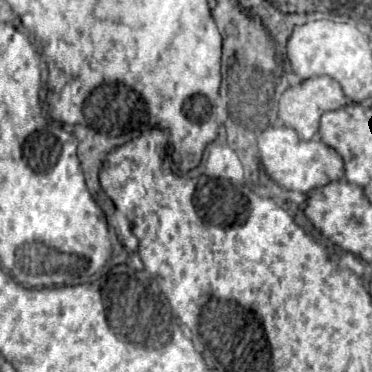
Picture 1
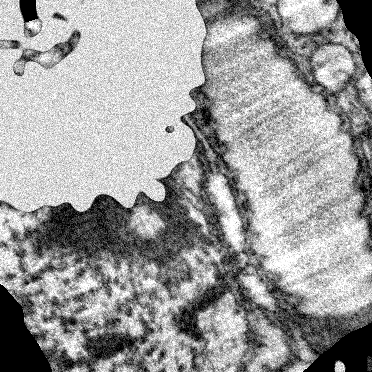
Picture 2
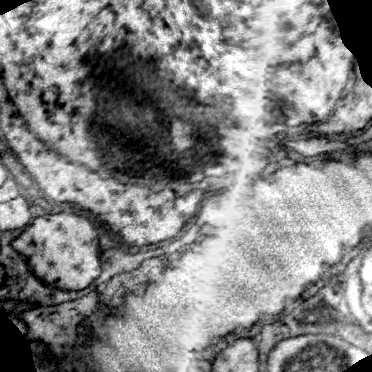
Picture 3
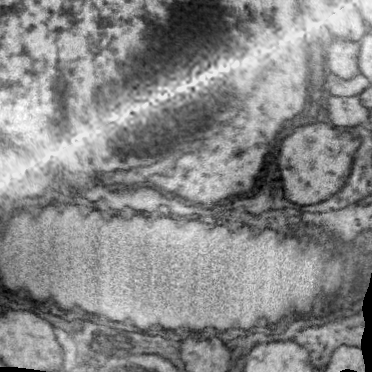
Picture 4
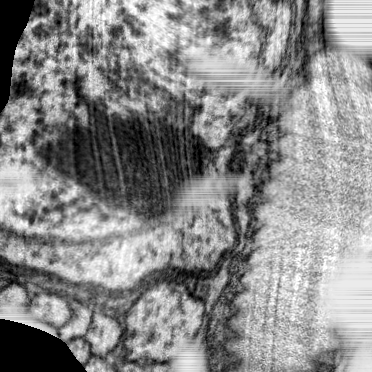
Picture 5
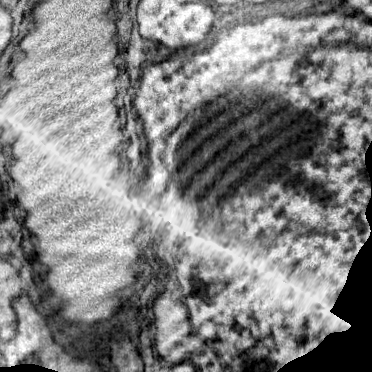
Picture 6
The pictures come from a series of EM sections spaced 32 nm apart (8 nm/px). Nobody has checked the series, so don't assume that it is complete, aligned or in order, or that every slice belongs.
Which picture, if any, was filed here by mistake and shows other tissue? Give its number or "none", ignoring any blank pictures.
1

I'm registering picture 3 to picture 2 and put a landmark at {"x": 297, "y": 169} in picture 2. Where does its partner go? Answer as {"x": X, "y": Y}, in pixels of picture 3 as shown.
{"x": 269, "y": 247}

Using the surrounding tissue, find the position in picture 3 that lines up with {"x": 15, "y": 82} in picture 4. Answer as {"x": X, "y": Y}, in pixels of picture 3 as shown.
{"x": 311, "y": 46}

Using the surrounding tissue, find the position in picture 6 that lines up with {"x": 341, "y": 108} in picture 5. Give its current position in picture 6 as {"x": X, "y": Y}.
{"x": 89, "y": 273}

